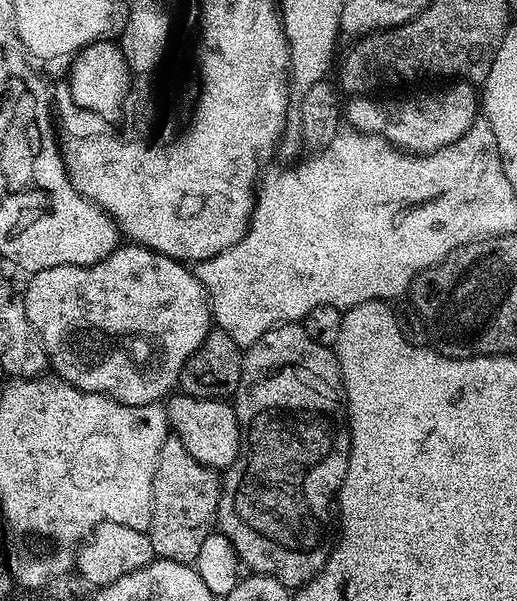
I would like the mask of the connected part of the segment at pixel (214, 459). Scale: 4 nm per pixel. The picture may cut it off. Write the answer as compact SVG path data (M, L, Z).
M176 394L167 401L166 407L171 431L180 437L186 450L190 450L190 454L194 454L198 462L202 462L207 468L226 470L236 461L241 450L240 423L235 407L227 399L207 400Z

